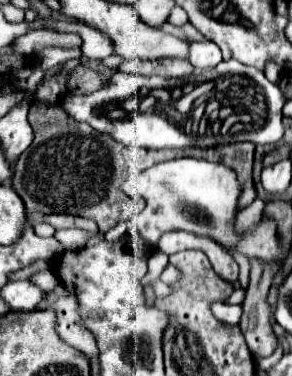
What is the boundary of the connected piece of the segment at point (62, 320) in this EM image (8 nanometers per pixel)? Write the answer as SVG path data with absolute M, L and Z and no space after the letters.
M75 296L59 298L49 308L53 308L57 312L59 336L67 344L81 350L89 360L93 360L99 354L99 346L95 344L95 336L91 336L91 332L87 332L87 328L81 328L83 324L79 324L79 304L77 304Z

